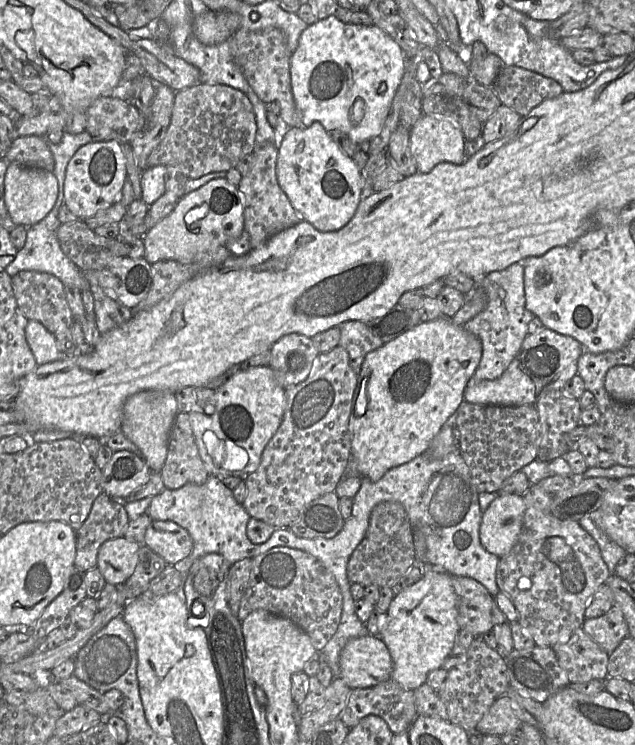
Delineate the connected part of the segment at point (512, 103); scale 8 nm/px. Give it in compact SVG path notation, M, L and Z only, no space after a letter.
M503 66L492 88L502 104L522 117L543 101L564 93L556 80L518 66Z

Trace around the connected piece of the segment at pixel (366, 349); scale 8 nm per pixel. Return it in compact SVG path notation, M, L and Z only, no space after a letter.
M348 321L338 327L341 332L339 346L347 351L350 366L358 375L366 355L384 343L364 322Z

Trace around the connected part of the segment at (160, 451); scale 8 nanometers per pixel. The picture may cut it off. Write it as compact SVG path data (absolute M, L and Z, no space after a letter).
M146 390L129 397L123 407L120 431L137 446L152 472L160 473L168 452L171 428L178 413L175 394L165 390Z

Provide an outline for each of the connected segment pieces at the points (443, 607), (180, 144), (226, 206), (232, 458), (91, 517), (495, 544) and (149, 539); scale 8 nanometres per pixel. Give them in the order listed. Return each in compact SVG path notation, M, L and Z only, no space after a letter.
M427 570L418 582L395 595L379 636L392 657L391 679L410 690L425 683L429 673L442 667L451 654L460 631L457 617L452 575L445 571Z
M198 84L175 92L168 130L147 159L147 168L175 166L189 179L197 179L212 172L228 172L240 159L253 152L256 142L256 117L246 94L227 85Z
M226 178L213 179L179 199L172 212L148 230L142 240L149 264L175 260L190 264L198 254L213 252L244 231L243 195Z
M270 366L248 367L229 377L215 390L210 405L215 407L212 414L204 412L189 413L190 424L197 448L206 469L211 476L222 480L225 477L246 477L258 468L263 451L278 430L286 409L286 390L280 386Z
M102 492L94 500L85 522L76 531L75 566L84 572L96 567L101 545L107 540L124 537L129 521L124 504Z
M498 495L482 512L479 530L482 546L499 558L507 555L518 541L525 510L523 496Z
M153 520L146 529L144 544L171 565L188 557L193 549L187 530L172 521Z

